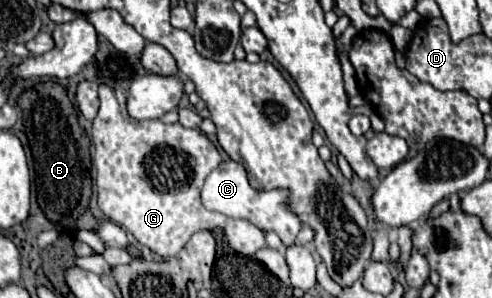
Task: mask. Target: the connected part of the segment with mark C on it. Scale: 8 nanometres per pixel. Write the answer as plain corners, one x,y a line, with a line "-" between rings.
231,159
221,161
211,175
207,177
203,191
201,191
201,201
209,211
217,211
223,213
231,219
247,219
253,225
257,225
263,231
275,231
283,245
289,247
295,243
297,233
301,231
301,219
289,209
287,205
289,199
289,191
287,189
271,189
271,191
257,191
249,185
247,179
247,171
241,163
235,163

